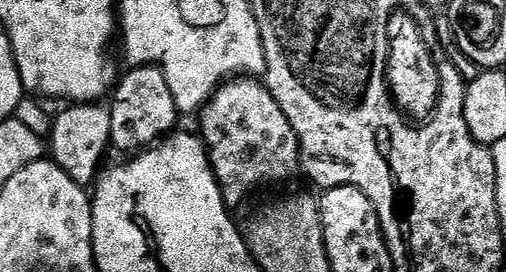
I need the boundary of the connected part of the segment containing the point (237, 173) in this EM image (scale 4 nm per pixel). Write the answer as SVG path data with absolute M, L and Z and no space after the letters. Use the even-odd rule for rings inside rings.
M235 76L223 82L218 91L210 97L209 102L202 107L201 118L200 137L206 146L210 166L214 170L227 206L237 208L253 190L258 190L261 186L274 186L277 182L286 182L294 173L299 173L300 151L296 132L292 124L288 124L288 116L284 116L280 104L276 104L270 91L257 77Z

